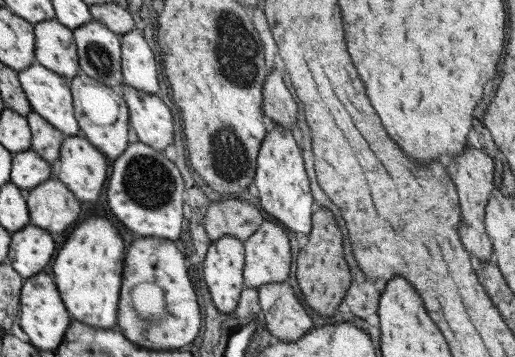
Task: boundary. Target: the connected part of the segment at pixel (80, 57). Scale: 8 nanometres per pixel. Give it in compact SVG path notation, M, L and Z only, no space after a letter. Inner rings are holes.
M90 20L72 30L79 73L107 86L123 83L120 67L122 35Z

